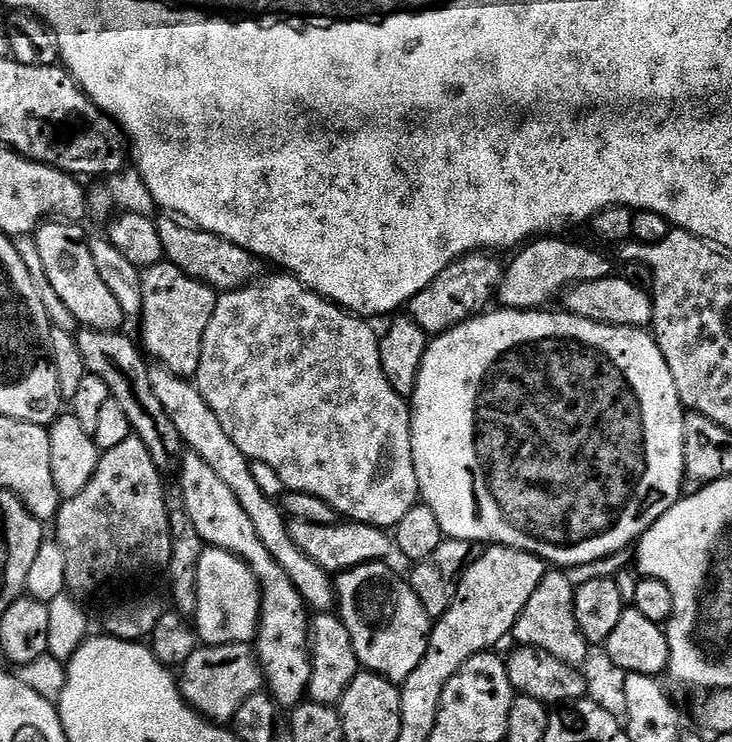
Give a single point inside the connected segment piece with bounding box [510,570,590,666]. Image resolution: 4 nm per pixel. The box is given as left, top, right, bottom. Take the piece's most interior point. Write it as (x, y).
(548, 622)

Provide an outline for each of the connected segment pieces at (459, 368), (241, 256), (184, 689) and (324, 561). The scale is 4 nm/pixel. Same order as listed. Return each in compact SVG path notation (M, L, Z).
M499 310L500 312L485 311L483 314L475 316L465 324L460 324L454 330L443 332L441 336L431 337L428 341L428 349L422 358L422 366L418 370L418 382L414 394L410 398L410 411L412 414L412 453L414 454L414 470L418 478L420 487L419 499L434 510L434 518L438 518L438 526L442 526L445 537L454 540L472 540L476 544L485 546L499 546L502 548L517 548L523 552L534 554L545 565L555 566L560 570L567 570L574 566L582 566L590 562L598 562L607 556L614 556L623 553L623 548L631 549L639 541L666 510L670 510L682 499L682 493L686 488L684 479L684 455L686 446L684 445L684 417L686 409L680 400L678 386L674 386L674 374L670 374L670 366L666 366L666 358L662 358L662 350L656 345L655 335L649 334L642 328L619 328L609 324L599 324L590 322L586 318L572 316L566 311L557 310L533 310L531 312L514 312L511 310Z
M172 214L157 215L155 222L158 226L158 238L162 238L162 250L167 263L178 266L178 270L182 270L190 278L200 280L209 288L215 288L217 293L238 291L261 275L261 261L234 242L181 222Z
M210 644L197 646L194 654L179 669L182 698L199 716L221 726L231 725L238 706L265 687L264 671L252 644Z
M301 520L289 523L290 538L306 554L306 558L314 558L322 570L330 574L348 572L363 564L378 564L387 561L388 555L393 555L394 540L383 528L376 528L373 524L358 524L355 522L337 522L335 524L311 524Z

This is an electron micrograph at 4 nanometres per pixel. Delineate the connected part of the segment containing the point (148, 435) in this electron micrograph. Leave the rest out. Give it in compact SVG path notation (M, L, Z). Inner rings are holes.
M80 328L75 333L75 338L78 351L82 354L84 371L87 375L97 376L102 378L102 382L106 382L109 397L116 400L118 406L122 406L126 418L130 418L133 433L146 445L146 450L150 450L150 458L156 469L161 474L175 473L180 467L186 445L167 417L161 402L154 396L148 372L150 364L141 345L133 337L132 341L124 335L123 331L96 332L92 328Z

